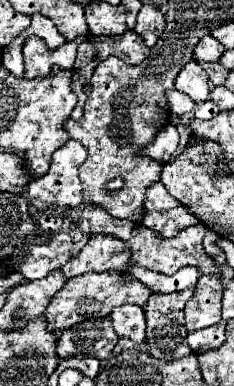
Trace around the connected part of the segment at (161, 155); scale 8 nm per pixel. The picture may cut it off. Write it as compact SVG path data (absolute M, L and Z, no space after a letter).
M166 125L158 135L156 139L152 141L152 145L146 147L146 151L142 155L148 155L160 163L168 163L172 153L176 151L178 147L178 131L174 125Z

